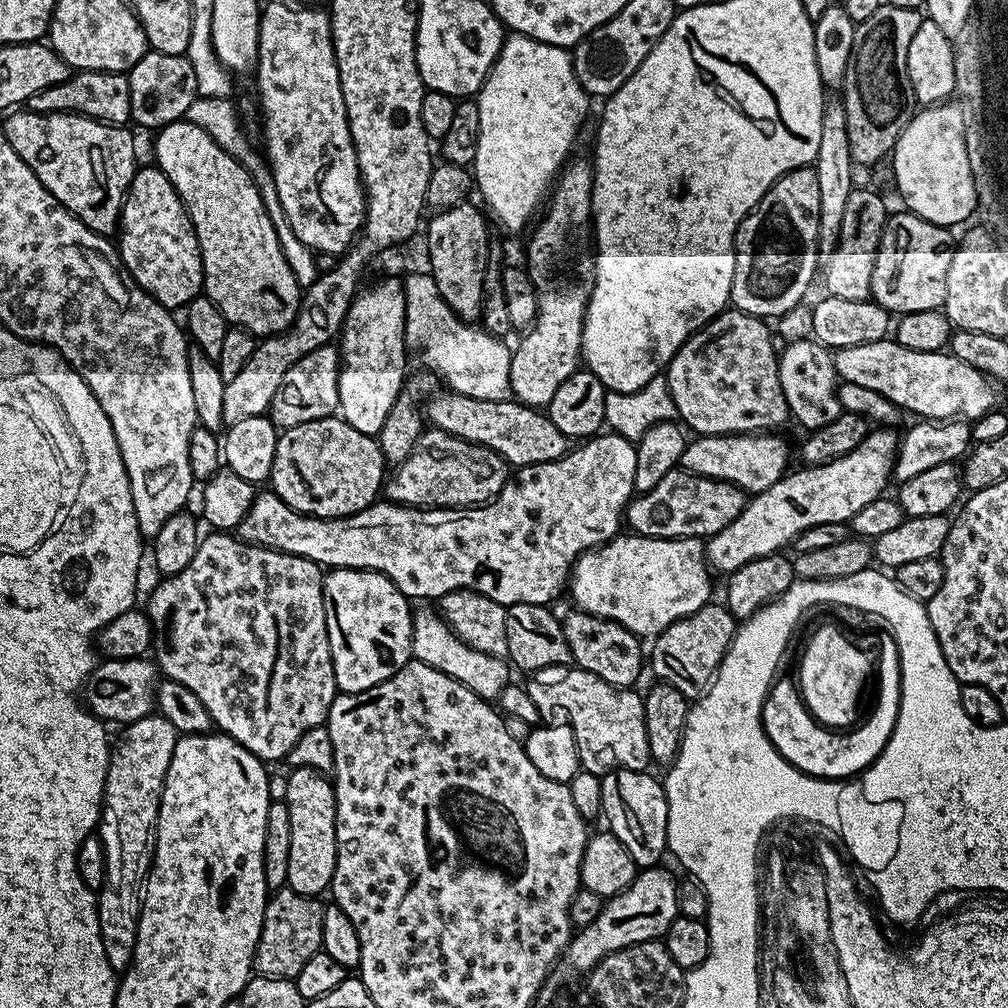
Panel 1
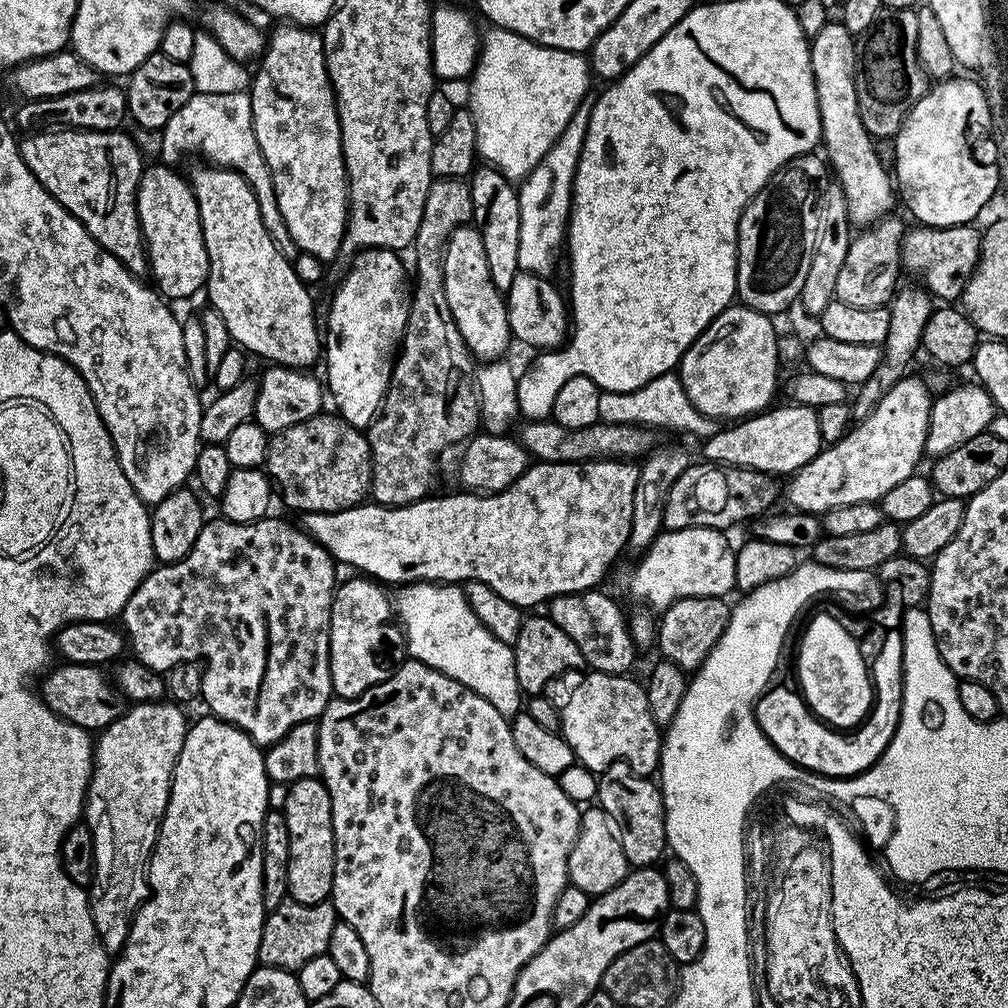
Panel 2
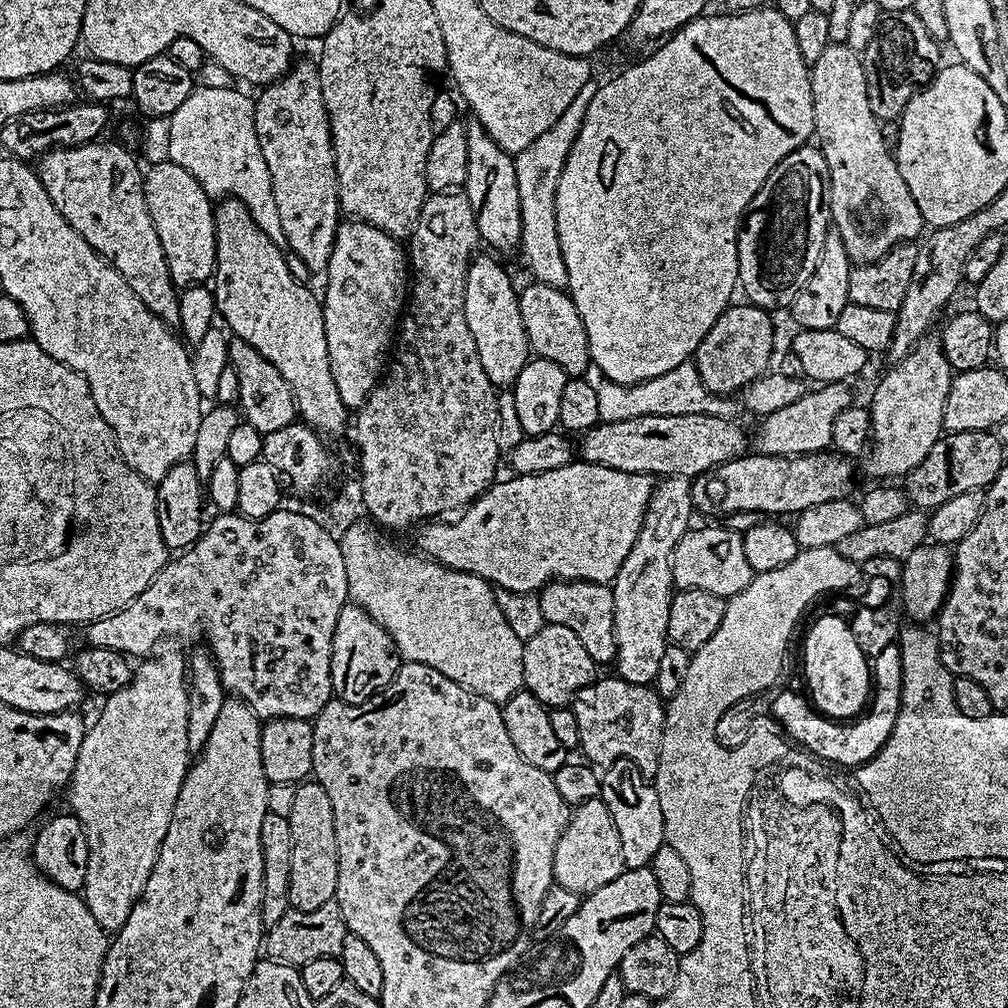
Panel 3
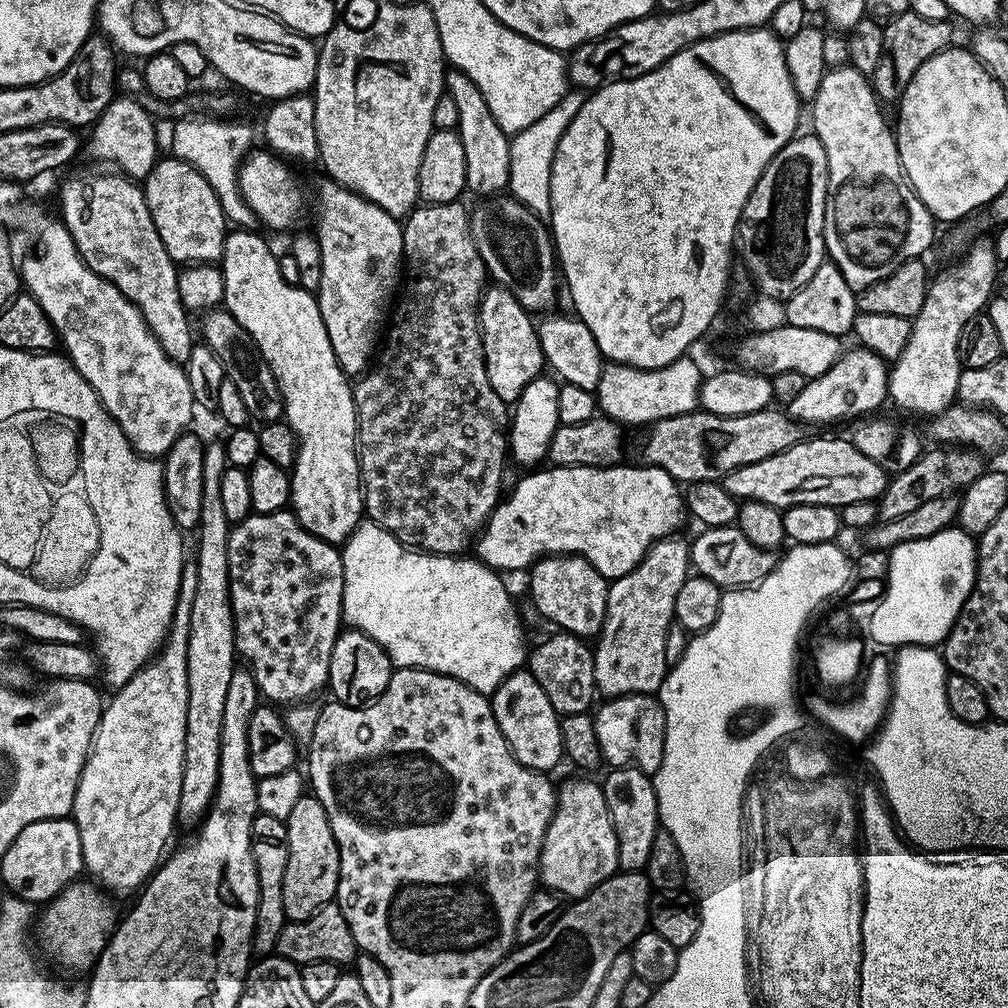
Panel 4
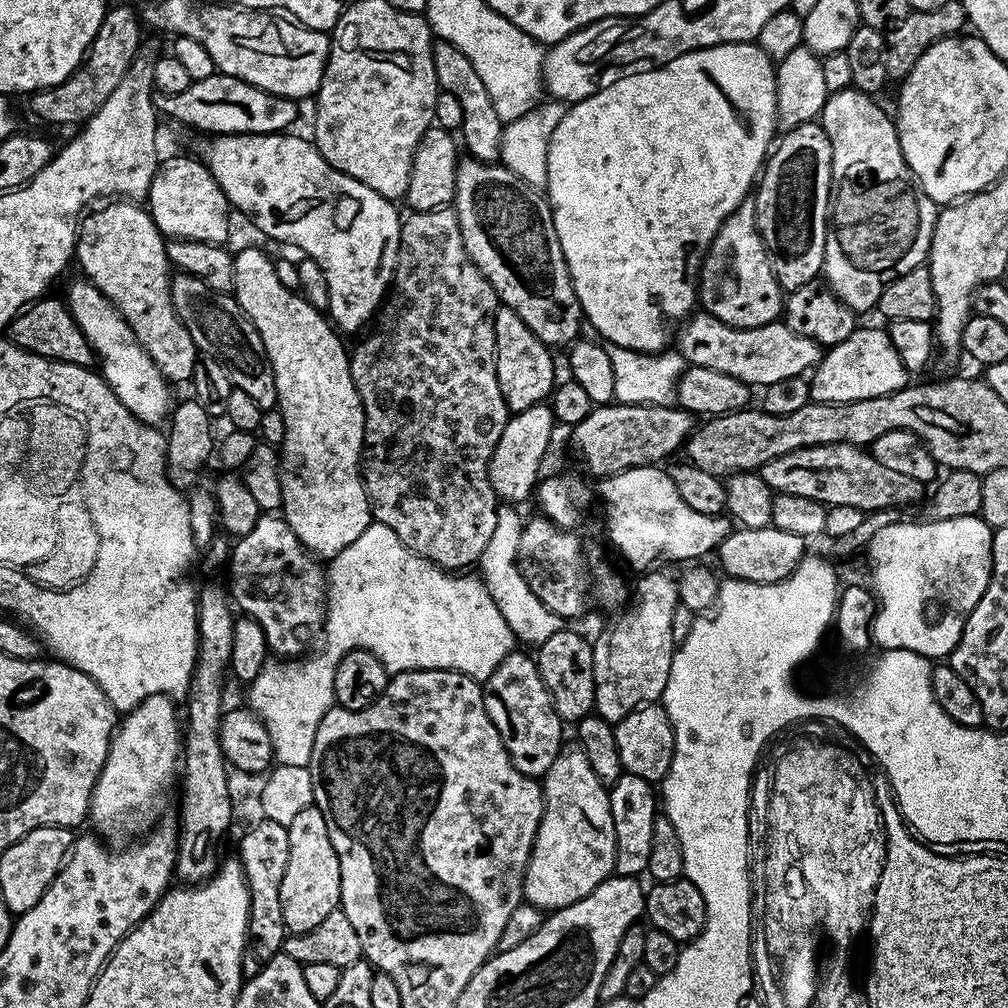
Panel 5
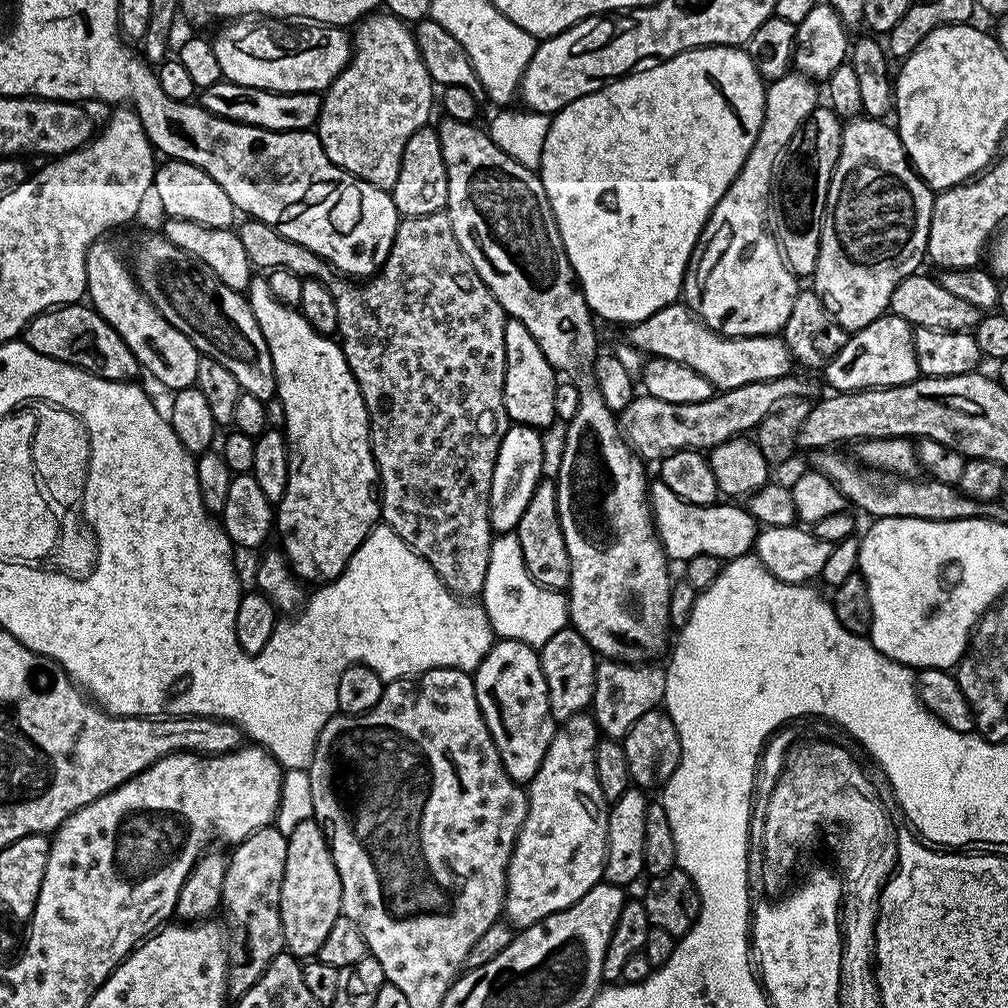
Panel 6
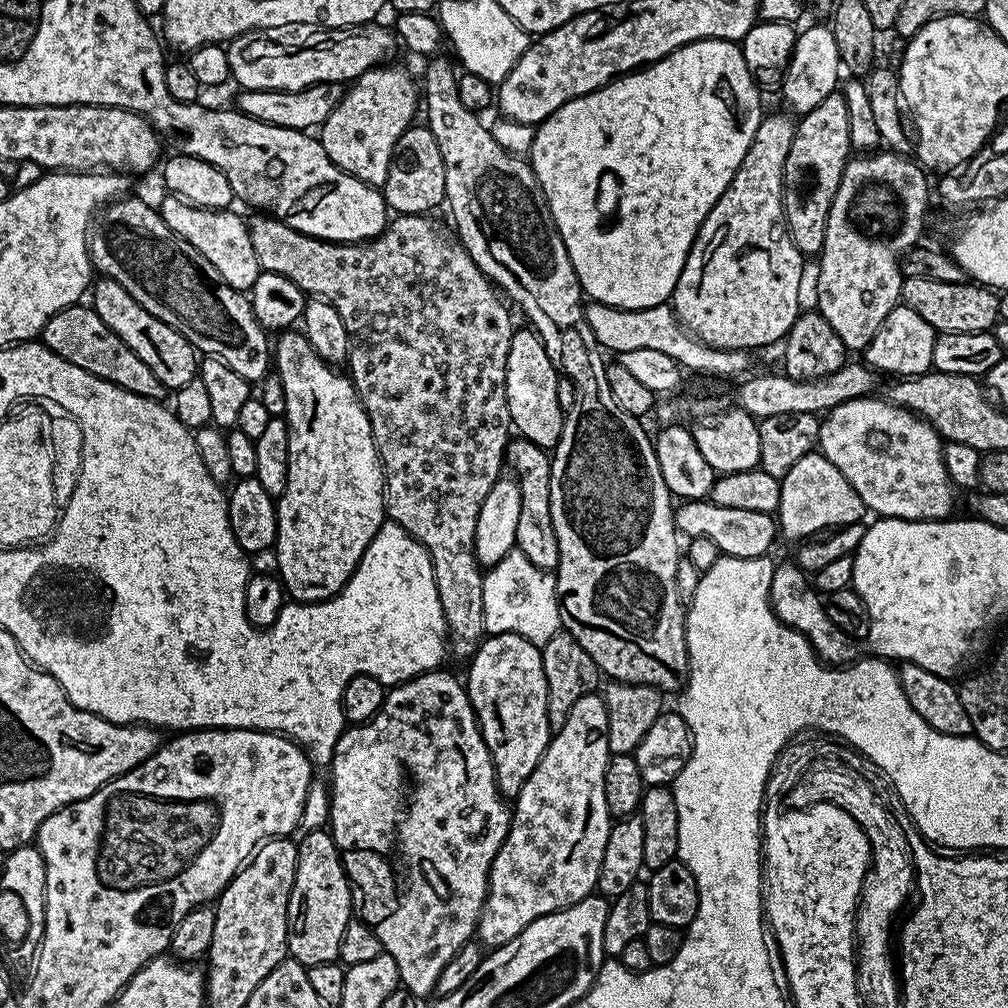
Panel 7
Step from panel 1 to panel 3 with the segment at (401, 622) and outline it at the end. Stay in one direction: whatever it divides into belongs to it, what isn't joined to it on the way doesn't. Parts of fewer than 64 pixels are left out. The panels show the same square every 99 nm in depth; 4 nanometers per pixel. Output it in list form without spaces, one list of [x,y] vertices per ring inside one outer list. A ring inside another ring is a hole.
[[[346,606],[338,614],[332,643],[332,691],[345,704],[361,704],[396,676],[402,657],[390,634],[364,608]]]

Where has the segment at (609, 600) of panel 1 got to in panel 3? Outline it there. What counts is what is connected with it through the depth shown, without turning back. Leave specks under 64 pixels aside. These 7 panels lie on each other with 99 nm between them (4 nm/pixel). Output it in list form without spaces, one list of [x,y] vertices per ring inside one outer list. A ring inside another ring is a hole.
[[[720,526],[720,528],[693,527],[680,539],[678,546],[672,552],[672,583],[677,589],[710,590],[710,594],[731,598],[737,596],[751,582],[753,575],[750,562],[746,562],[746,550],[742,550],[741,533],[731,532],[726,526]]]

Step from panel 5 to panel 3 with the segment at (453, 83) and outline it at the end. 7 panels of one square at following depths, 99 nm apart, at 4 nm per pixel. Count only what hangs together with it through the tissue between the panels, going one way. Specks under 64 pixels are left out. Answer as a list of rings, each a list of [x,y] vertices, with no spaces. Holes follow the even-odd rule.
[[[472,122],[466,127],[466,147],[469,160],[466,161],[466,182],[463,191],[476,215],[480,239],[489,244],[491,251],[515,253],[520,245],[522,218],[520,217],[520,199],[518,198],[518,174],[516,161],[480,123]]]

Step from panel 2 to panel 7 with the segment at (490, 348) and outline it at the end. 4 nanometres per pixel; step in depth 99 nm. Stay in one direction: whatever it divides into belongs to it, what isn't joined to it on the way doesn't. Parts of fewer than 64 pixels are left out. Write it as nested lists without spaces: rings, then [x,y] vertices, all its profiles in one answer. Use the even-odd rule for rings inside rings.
[[[517,327],[512,334],[510,350],[506,358],[506,402],[508,403],[508,418],[513,429],[516,428],[523,439],[534,442],[545,450],[555,449],[556,443],[560,441],[562,426],[564,425],[565,409],[560,407],[558,402],[558,382],[561,377],[555,364],[550,362],[546,354],[546,346],[541,342],[540,337],[532,331],[531,327]]]

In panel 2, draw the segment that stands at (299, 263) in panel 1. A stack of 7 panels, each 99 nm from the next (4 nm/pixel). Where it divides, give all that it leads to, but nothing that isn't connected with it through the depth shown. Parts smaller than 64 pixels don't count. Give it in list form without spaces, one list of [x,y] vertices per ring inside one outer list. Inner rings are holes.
[[[197,92],[166,122],[159,133],[160,156],[163,163],[172,166],[183,156],[197,152],[205,156],[209,165],[228,168],[237,172],[254,190],[258,198],[258,206],[262,214],[262,222],[270,234],[272,241],[287,260],[295,260],[298,251],[294,238],[290,238],[290,230],[286,230],[286,218],[282,218],[282,210],[278,210],[278,198],[274,194],[274,182],[270,178],[270,170],[266,166],[266,158],[262,158],[262,150],[258,146],[258,138],[254,134],[252,121],[252,97],[248,92],[238,94],[202,94]]]

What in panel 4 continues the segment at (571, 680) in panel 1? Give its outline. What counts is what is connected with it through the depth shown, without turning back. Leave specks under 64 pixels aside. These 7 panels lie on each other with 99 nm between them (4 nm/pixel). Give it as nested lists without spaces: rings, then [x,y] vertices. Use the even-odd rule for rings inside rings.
[[[655,695],[646,696],[613,696],[603,701],[600,709],[594,712],[594,734],[598,736],[598,746],[604,755],[603,763],[612,768],[640,768],[644,772],[654,774],[658,766],[662,766],[664,753],[664,735],[666,734],[666,718],[664,708]]]

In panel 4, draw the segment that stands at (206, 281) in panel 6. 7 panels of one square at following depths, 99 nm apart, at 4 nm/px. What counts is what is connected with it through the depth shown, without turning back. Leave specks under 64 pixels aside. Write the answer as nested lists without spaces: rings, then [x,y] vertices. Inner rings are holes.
[[[208,310],[203,313],[204,321],[198,328],[204,331],[203,343],[218,354],[224,367],[225,377],[238,386],[238,394],[246,402],[246,410],[250,410],[252,420],[260,424],[269,424],[281,419],[284,414],[284,403],[278,390],[278,382],[270,370],[270,366],[260,357],[260,351],[253,344],[250,334],[227,310]]]

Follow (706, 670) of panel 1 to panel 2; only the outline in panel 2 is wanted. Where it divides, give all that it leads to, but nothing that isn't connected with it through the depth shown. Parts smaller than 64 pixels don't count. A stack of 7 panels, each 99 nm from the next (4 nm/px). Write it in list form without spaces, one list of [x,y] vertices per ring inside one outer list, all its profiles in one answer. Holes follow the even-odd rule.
[[[695,596],[682,598],[663,609],[656,629],[655,647],[660,648],[659,655],[674,662],[674,666],[686,674],[695,673],[697,668],[704,665],[710,650],[714,650],[718,638],[722,638],[726,630],[728,619],[732,617],[732,608],[728,602],[723,596]]]

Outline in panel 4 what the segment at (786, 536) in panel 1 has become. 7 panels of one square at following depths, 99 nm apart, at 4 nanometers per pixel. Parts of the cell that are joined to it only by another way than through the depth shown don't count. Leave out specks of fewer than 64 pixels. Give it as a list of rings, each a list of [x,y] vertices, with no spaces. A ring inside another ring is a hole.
[[[977,239],[957,260],[960,261],[953,268],[931,277],[926,302],[922,302],[922,310],[911,317],[912,329],[906,350],[902,350],[888,374],[888,400],[916,416],[931,418],[952,407],[957,399],[958,378],[962,371],[958,338],[962,338],[966,322],[981,315],[997,291],[998,261],[991,239]]]

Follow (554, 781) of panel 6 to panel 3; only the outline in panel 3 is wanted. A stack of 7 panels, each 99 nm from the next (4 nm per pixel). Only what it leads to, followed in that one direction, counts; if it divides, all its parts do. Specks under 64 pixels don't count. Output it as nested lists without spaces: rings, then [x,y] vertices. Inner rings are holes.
[[[597,798],[575,805],[566,830],[562,838],[558,838],[558,846],[554,850],[553,881],[566,886],[566,890],[587,894],[598,890],[598,886],[606,886],[606,882],[614,882],[614,878],[618,878],[623,871],[625,867],[618,830],[603,800]]]

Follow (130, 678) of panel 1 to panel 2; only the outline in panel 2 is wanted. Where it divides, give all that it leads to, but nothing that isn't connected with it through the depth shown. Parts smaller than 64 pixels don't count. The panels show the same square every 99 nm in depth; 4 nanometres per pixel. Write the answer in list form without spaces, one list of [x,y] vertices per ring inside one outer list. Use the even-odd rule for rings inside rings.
[[[67,662],[61,663],[59,666],[61,668],[54,669],[52,673],[49,671],[39,681],[38,691],[41,700],[44,701],[45,708],[56,712],[74,726],[85,728],[87,732],[93,734],[110,726],[110,722],[117,720],[126,711],[125,696],[120,693],[119,688],[109,677],[108,680],[104,677],[105,669],[103,667],[94,664],[70,664]]]

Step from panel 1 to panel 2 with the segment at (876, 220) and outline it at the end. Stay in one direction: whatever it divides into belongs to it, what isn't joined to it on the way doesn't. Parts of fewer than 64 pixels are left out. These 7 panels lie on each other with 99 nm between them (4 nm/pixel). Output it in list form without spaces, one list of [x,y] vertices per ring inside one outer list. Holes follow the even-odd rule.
[[[889,214],[876,224],[865,227],[861,234],[853,235],[846,262],[838,273],[836,299],[846,306],[859,308],[883,308],[898,291],[896,279],[902,276],[900,267],[900,247],[904,241],[906,224]]]

